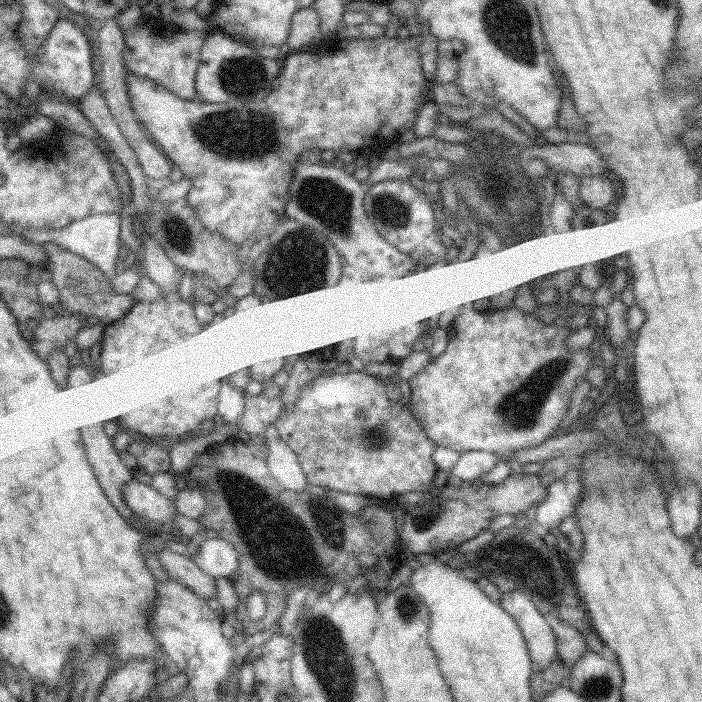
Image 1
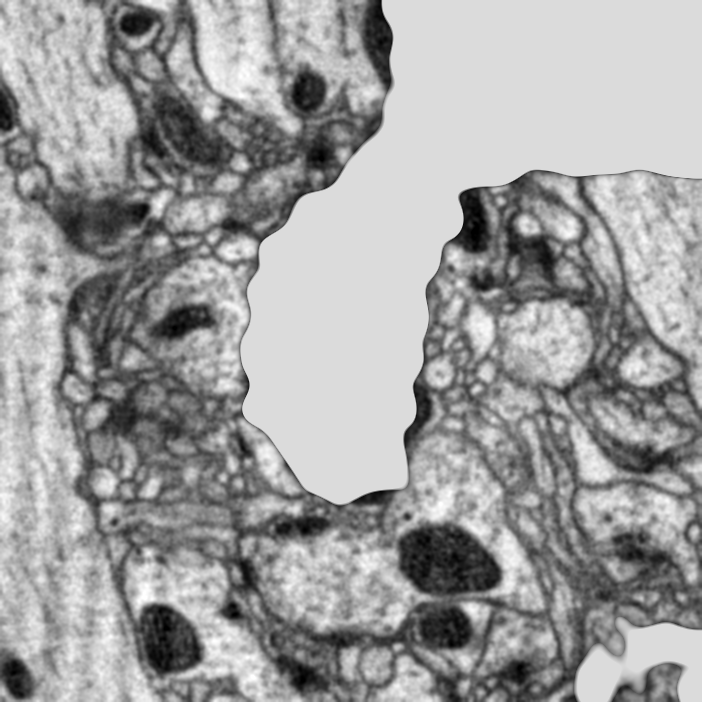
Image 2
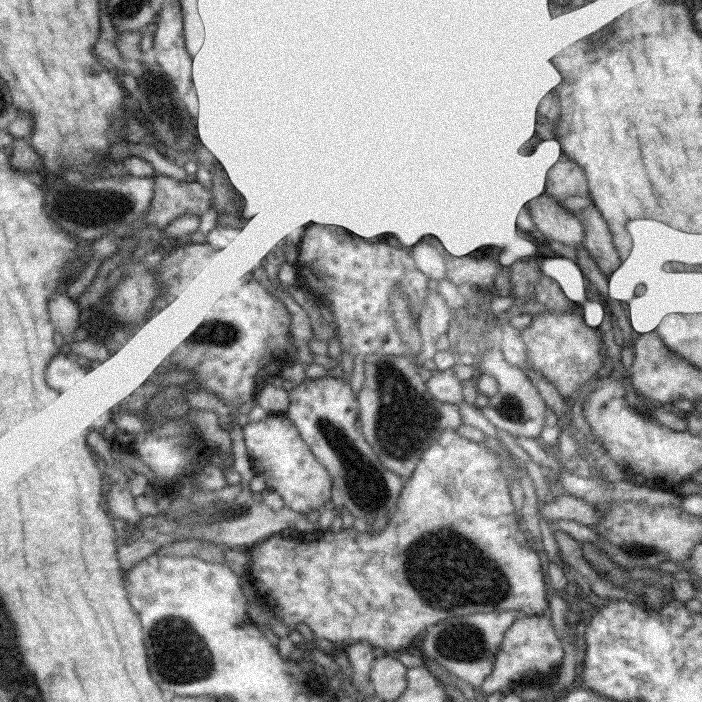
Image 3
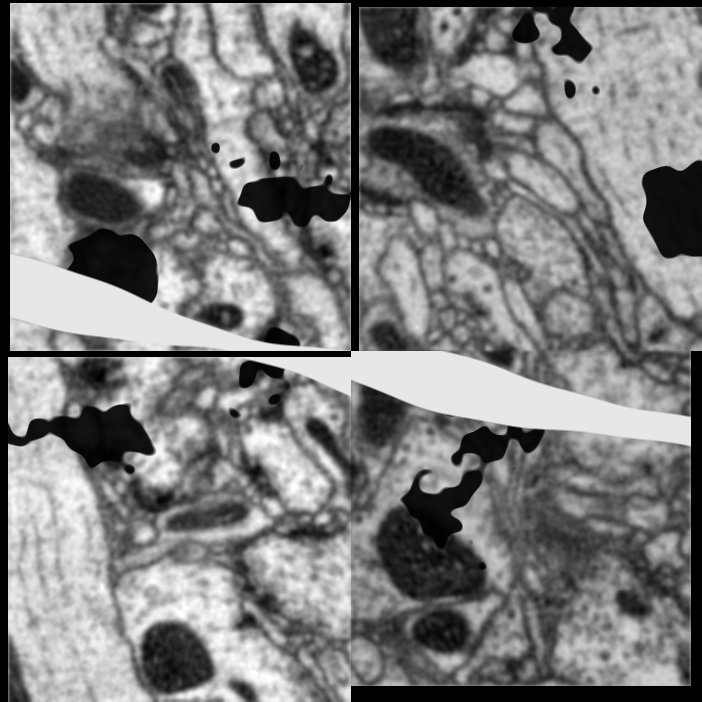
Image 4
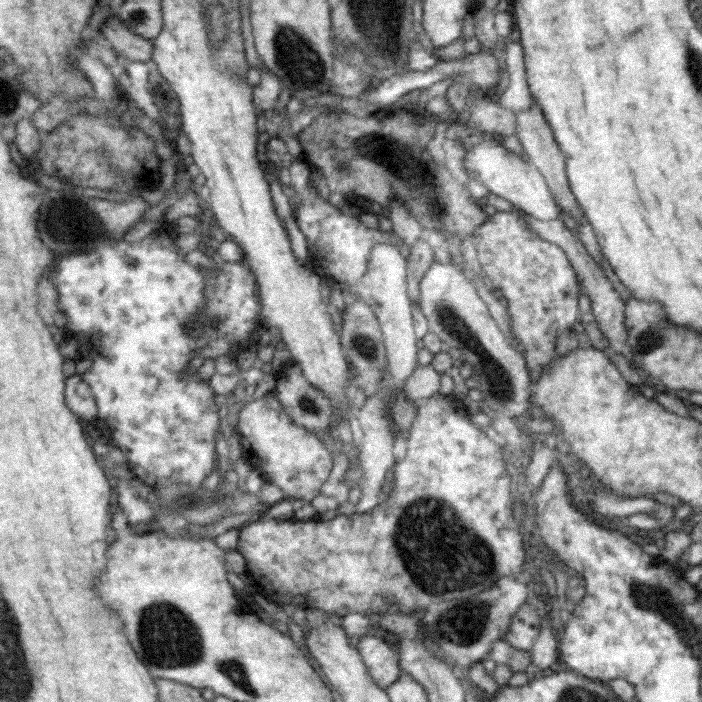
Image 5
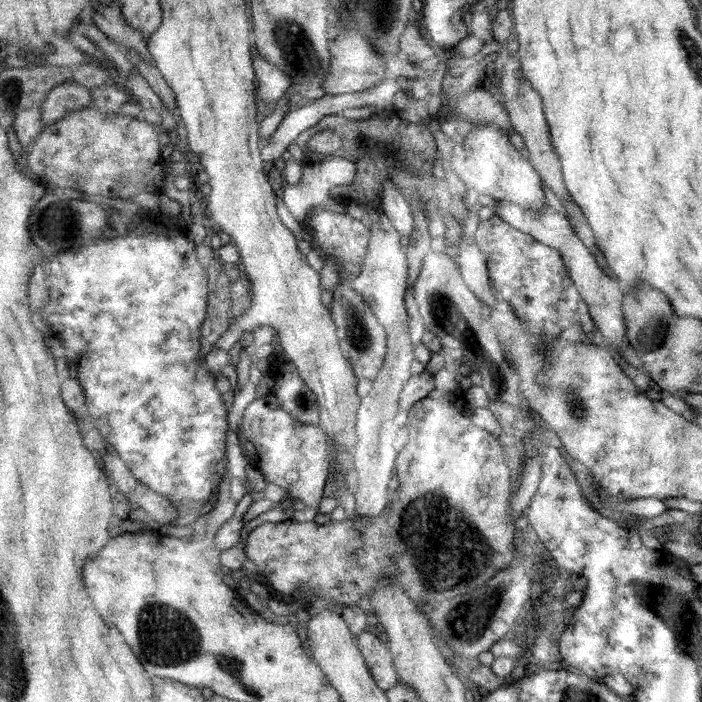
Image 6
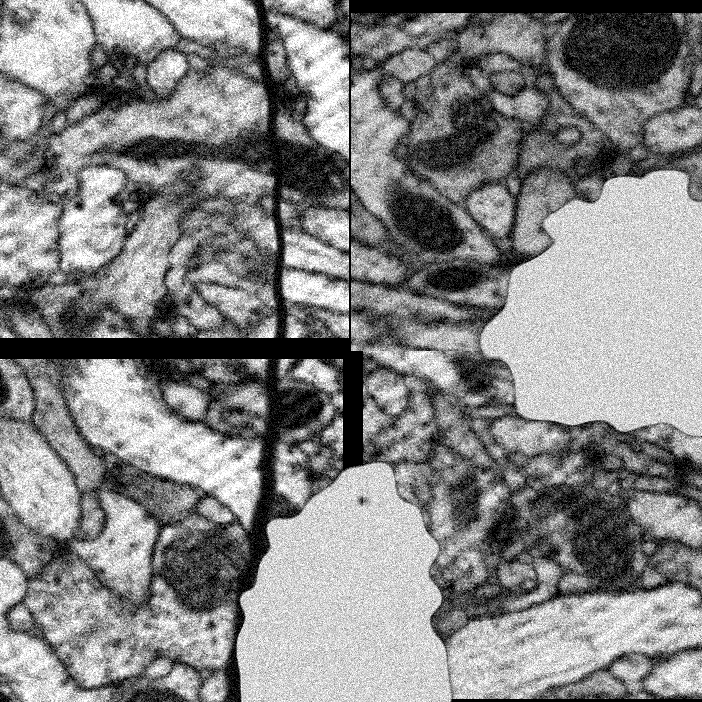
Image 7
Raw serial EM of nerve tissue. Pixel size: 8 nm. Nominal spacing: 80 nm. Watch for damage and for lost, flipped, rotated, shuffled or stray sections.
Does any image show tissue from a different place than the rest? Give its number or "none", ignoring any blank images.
7

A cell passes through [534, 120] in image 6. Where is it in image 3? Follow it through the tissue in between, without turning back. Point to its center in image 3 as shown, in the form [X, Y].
[565, 181]

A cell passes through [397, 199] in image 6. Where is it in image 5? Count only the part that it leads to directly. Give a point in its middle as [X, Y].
[405, 227]

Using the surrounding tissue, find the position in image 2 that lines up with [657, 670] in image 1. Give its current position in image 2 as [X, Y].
[73, 43]

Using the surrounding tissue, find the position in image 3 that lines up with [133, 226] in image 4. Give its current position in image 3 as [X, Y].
[110, 233]

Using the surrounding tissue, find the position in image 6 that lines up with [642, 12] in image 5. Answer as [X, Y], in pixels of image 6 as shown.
[642, 12]

